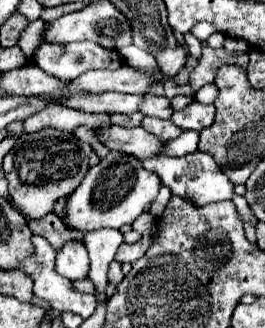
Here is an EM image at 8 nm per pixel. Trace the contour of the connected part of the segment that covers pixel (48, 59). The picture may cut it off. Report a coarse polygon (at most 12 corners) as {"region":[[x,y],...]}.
{"region":[[95,42],[47,44],[35,64],[61,80],[123,64]]}

